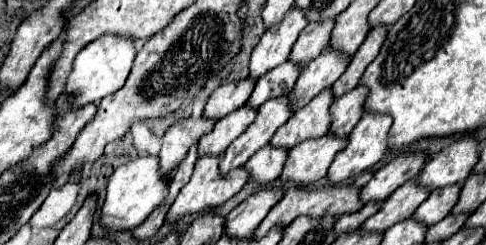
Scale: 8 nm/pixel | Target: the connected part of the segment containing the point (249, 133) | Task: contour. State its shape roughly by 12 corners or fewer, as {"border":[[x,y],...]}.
{"border":[[289,96],[261,104],[225,150],[219,172],[243,166],[289,116]]}

